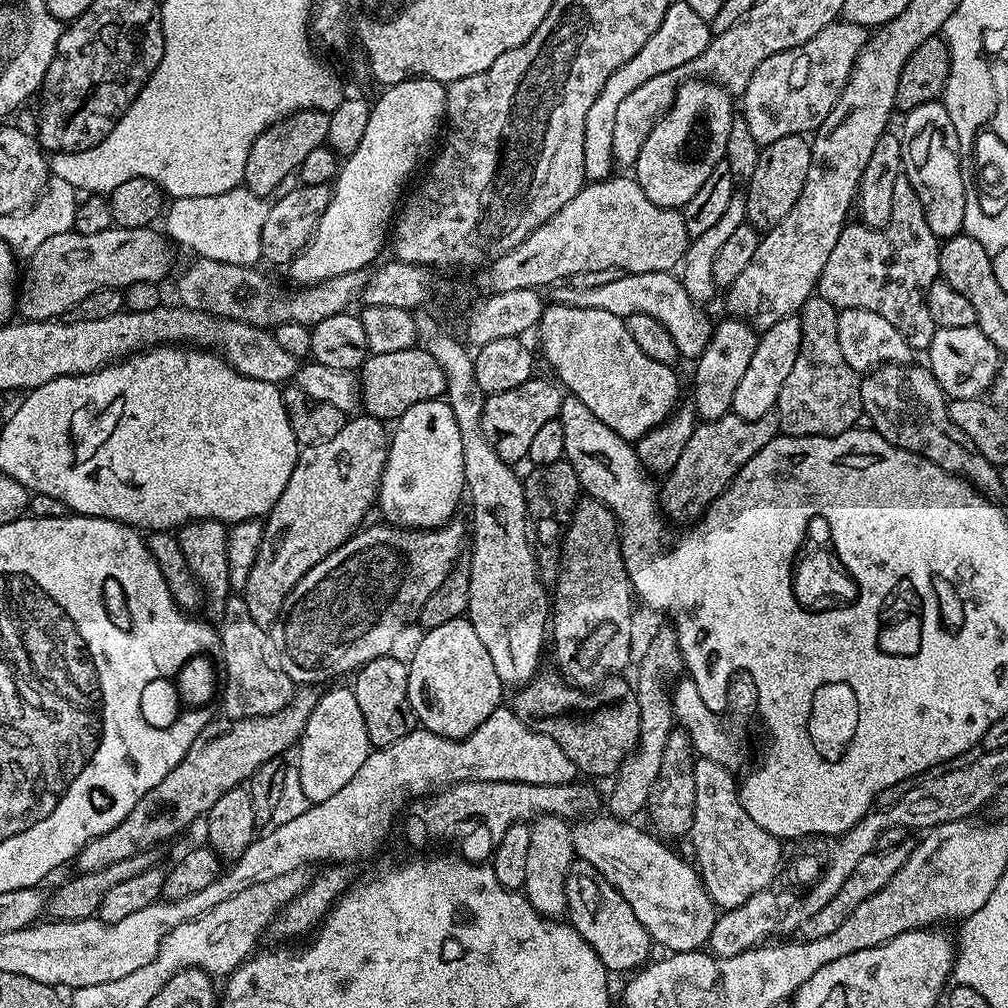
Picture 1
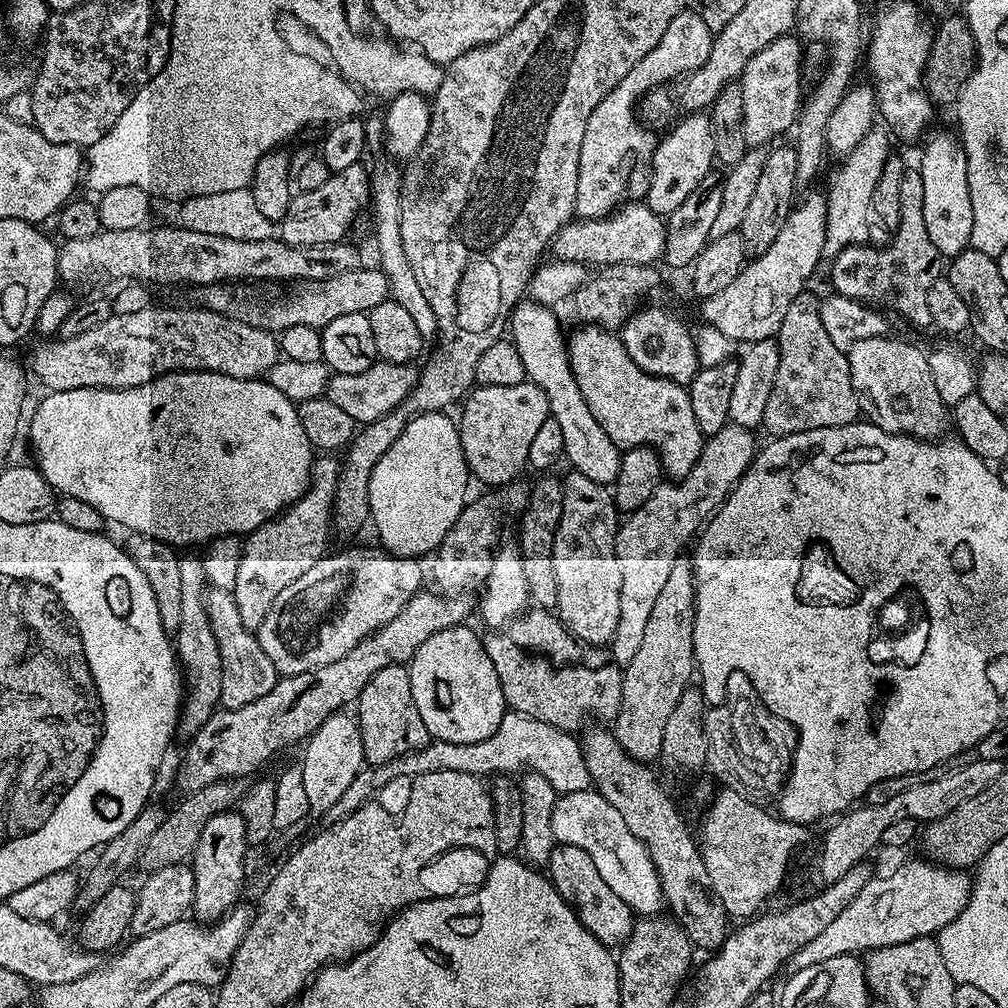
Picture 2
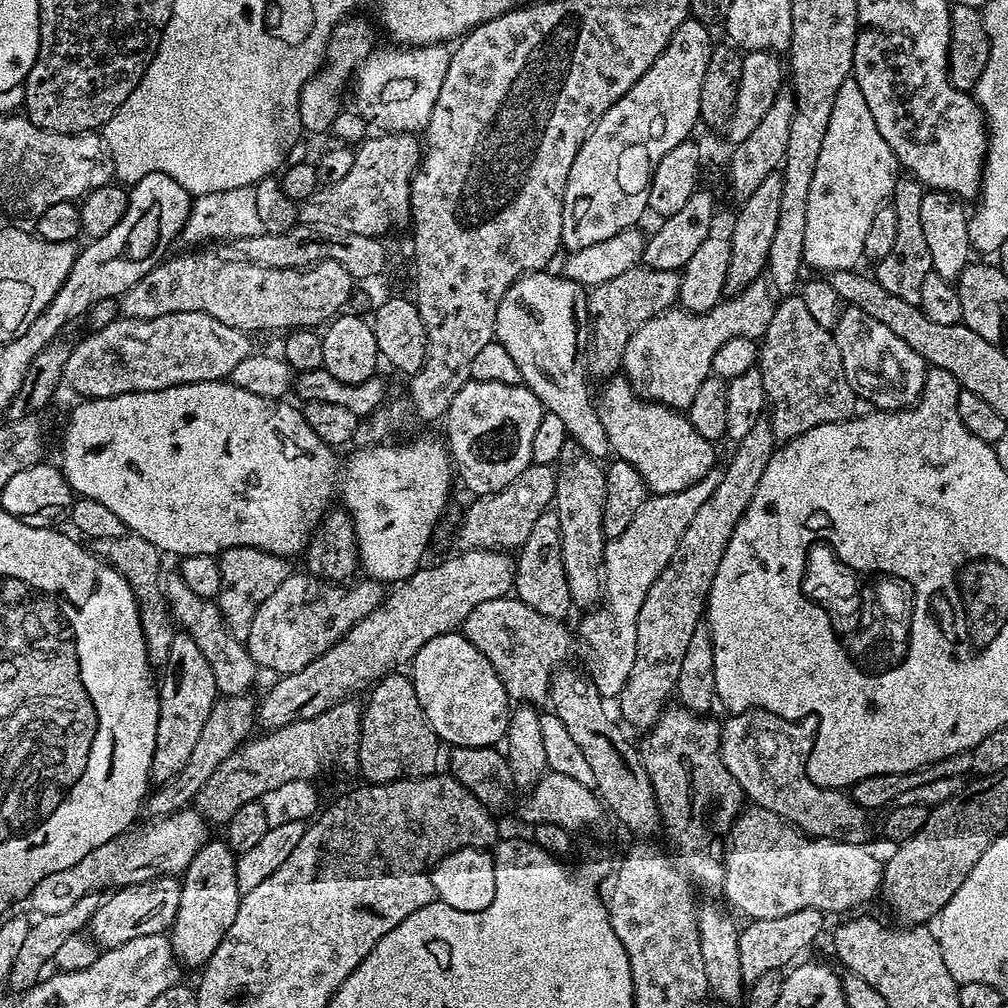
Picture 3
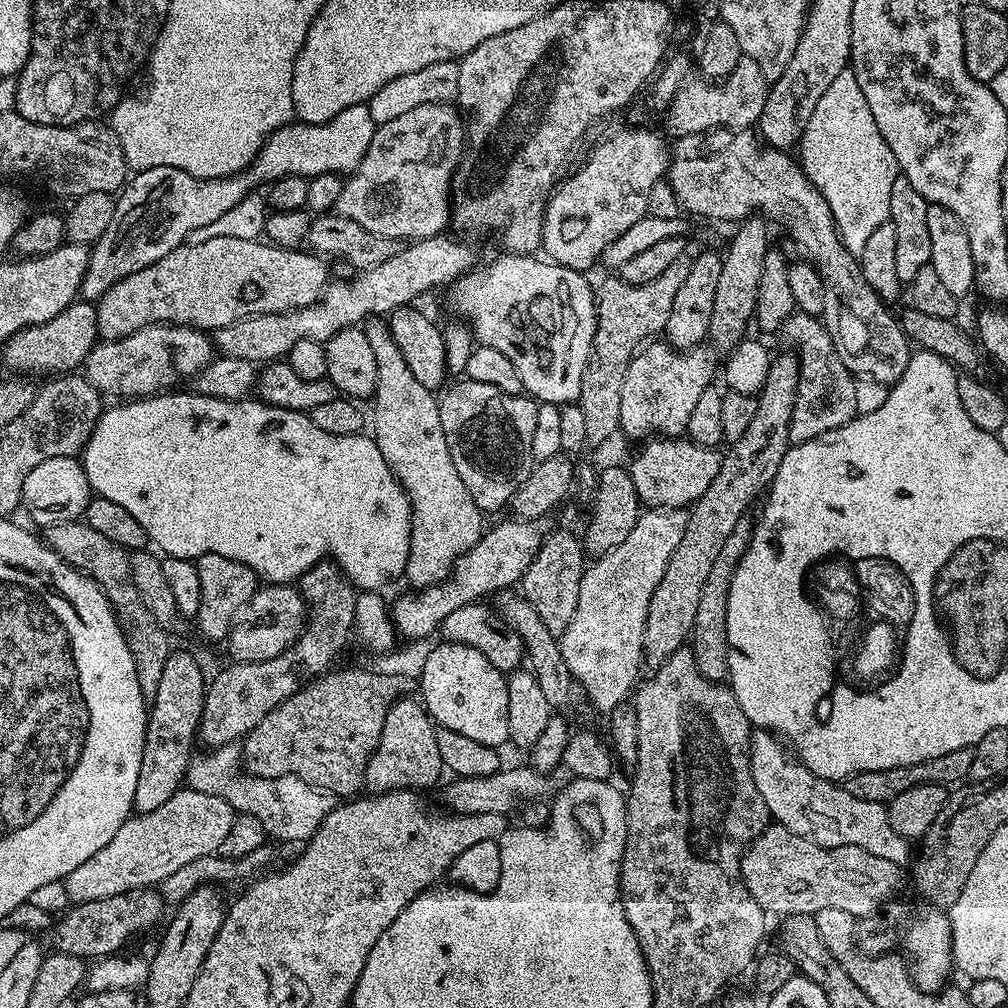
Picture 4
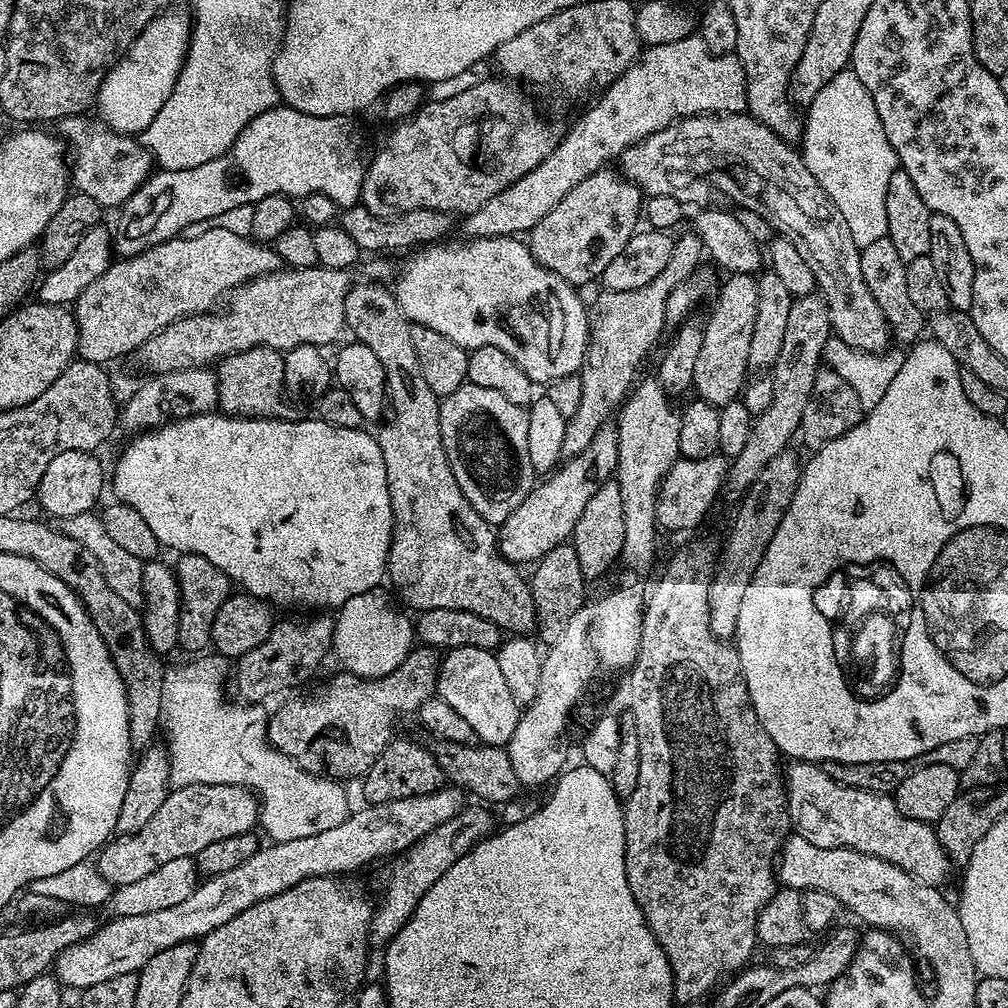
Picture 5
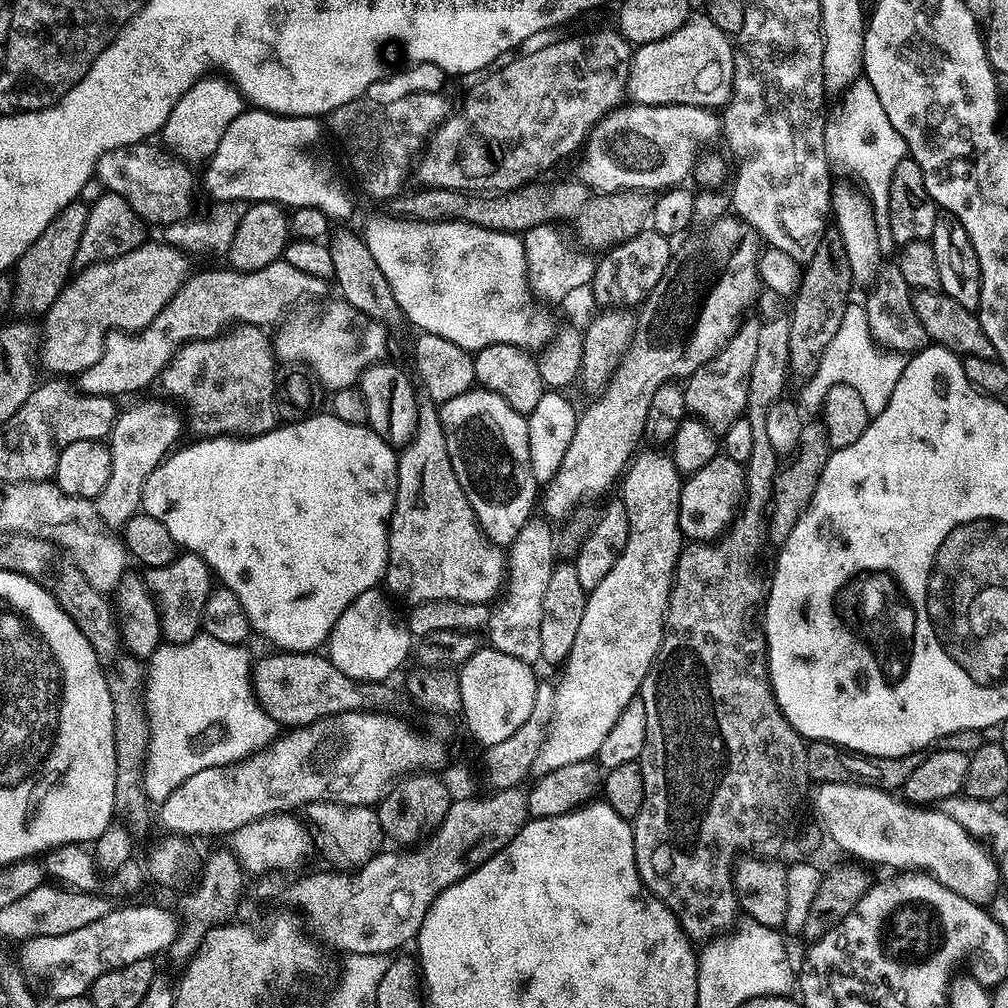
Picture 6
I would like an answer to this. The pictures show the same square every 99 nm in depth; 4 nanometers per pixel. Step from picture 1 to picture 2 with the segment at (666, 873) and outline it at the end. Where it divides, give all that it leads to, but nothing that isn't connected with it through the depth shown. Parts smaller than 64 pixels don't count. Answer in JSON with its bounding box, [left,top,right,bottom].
[552,792,665,917]

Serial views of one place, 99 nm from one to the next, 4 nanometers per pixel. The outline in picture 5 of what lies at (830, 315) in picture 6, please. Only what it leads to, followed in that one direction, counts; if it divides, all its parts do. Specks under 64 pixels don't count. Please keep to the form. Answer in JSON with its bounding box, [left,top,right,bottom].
[727,294,833,494]

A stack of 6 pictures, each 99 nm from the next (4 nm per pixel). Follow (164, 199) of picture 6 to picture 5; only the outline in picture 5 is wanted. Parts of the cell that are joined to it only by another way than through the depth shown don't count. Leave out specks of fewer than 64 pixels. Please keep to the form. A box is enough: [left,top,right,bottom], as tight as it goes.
[58,114,154,210]

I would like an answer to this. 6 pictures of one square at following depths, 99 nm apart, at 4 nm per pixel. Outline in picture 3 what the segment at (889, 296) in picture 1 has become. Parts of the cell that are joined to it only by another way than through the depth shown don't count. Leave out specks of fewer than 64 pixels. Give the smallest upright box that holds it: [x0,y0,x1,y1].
[874,174,933,305]

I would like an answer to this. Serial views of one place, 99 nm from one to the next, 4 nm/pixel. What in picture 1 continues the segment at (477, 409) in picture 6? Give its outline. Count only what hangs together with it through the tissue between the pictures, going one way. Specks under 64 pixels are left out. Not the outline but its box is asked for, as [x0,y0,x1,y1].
[482,378,565,462]

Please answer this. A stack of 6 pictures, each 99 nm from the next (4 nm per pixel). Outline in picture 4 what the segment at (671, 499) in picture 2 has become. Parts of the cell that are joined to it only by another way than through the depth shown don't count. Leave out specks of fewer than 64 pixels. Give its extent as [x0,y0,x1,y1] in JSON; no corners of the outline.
[558,508,688,714]

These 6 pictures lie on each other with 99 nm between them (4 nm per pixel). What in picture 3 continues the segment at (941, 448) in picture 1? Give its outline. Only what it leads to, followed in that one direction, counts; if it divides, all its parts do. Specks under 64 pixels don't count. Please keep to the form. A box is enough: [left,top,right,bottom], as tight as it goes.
[834,307,929,412]

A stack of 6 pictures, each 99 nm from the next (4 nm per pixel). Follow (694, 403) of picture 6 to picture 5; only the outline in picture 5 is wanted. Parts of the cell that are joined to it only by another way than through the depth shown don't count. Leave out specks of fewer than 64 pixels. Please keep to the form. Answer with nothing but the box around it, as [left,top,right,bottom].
[692,274,758,406]

